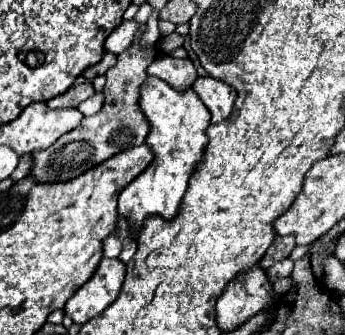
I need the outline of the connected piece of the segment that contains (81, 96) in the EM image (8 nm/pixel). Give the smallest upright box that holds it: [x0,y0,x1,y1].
[47,81,95,109]

